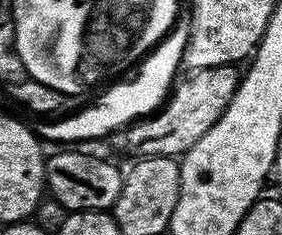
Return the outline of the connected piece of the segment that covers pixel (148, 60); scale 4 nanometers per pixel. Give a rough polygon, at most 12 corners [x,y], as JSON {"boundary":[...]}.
{"boundary":[[178,18],[141,72],[97,103],[42,122],[40,138],[73,145],[154,114],[189,43]]}

